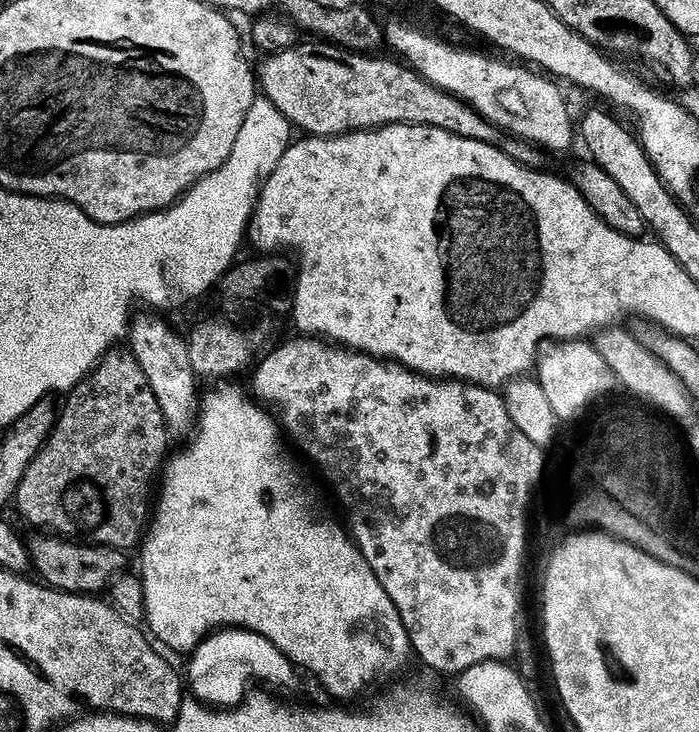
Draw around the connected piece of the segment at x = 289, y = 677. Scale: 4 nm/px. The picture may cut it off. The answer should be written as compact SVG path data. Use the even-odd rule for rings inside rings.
M222 628L205 636L204 641L192 649L187 660L187 687L195 699L209 706L239 704L249 691L248 683L252 679L269 684L264 685L269 689L288 688L298 675L297 669L288 661L286 654L282 654L282 650L274 646L274 642L245 628Z

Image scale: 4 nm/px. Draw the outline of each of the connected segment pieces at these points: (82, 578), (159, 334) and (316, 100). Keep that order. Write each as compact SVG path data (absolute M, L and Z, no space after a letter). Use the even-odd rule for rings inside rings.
M36 534L33 540L27 541L28 556L32 560L35 575L49 588L57 592L79 592L81 594L100 594L107 589L117 574L125 571L125 553L119 548L105 548L102 544L81 542L75 538L61 538L55 534Z
M154 312L136 315L129 321L126 340L128 349L142 367L150 388L158 399L159 409L162 410L164 424L171 437L182 434L189 435L195 425L198 410L198 378L194 374L190 361L189 348L185 337L181 336L171 326Z
M297 42L291 48L281 48L271 54L263 57L264 61L260 64L260 72L258 68L258 84L264 87L263 95L273 106L284 115L285 120L296 124L300 128L305 128L305 133L314 136L339 136L346 132L355 132L357 130L367 130L369 128L383 128L385 124L428 124L432 128L441 128L455 136L468 138L470 140L477 140L480 143L493 144L497 143L497 139L502 136L502 133L496 125L491 124L485 116L478 114L473 110L471 104L466 100L460 99L459 96L454 96L450 92L444 92L441 88L437 88L428 80L424 79L419 72L413 70L411 67L405 66L403 63L395 64L392 60L375 60L375 55L361 54L358 52L350 52L339 46L333 46L327 42L312 42L316 44L304 44L304 42Z

